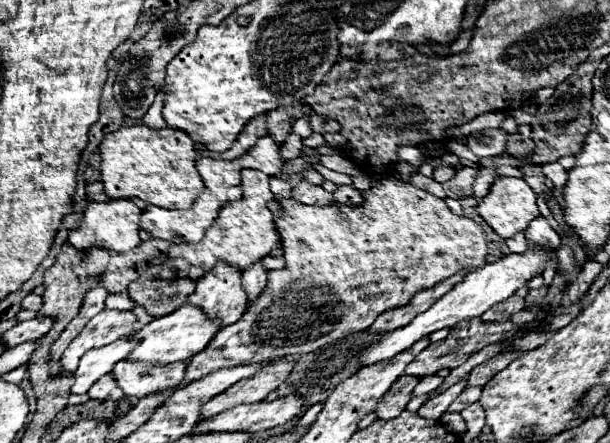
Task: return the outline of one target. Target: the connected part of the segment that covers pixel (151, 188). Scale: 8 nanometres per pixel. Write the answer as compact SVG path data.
M144 124L120 126L100 144L100 174L108 198L142 198L160 208L190 208L204 182L196 170L196 144L180 128L148 128Z

